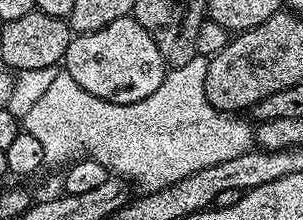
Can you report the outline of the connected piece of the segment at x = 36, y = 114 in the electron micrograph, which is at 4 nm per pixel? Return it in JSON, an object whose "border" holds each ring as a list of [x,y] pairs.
{"border":[[[195,55],[185,66],[170,69],[149,98],[131,104],[107,102],[83,90],[71,75],[60,72],[31,111],[21,118],[22,129],[44,147],[50,165],[86,158],[101,162],[110,173],[130,182],[140,193],[168,188],[181,182],[181,178],[189,178],[189,174],[197,174],[197,170],[229,162],[229,158],[237,158],[253,148],[252,125],[247,125],[242,115],[217,110],[205,96],[207,62],[208,57]]]}

